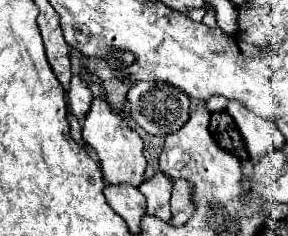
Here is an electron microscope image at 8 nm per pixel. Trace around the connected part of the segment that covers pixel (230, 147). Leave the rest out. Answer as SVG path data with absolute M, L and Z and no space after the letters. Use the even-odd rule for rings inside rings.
M215 112L211 114L209 132L215 138L215 142L229 154L235 154L239 160L247 160L249 154L245 150L245 142L233 122L233 118L227 112Z

